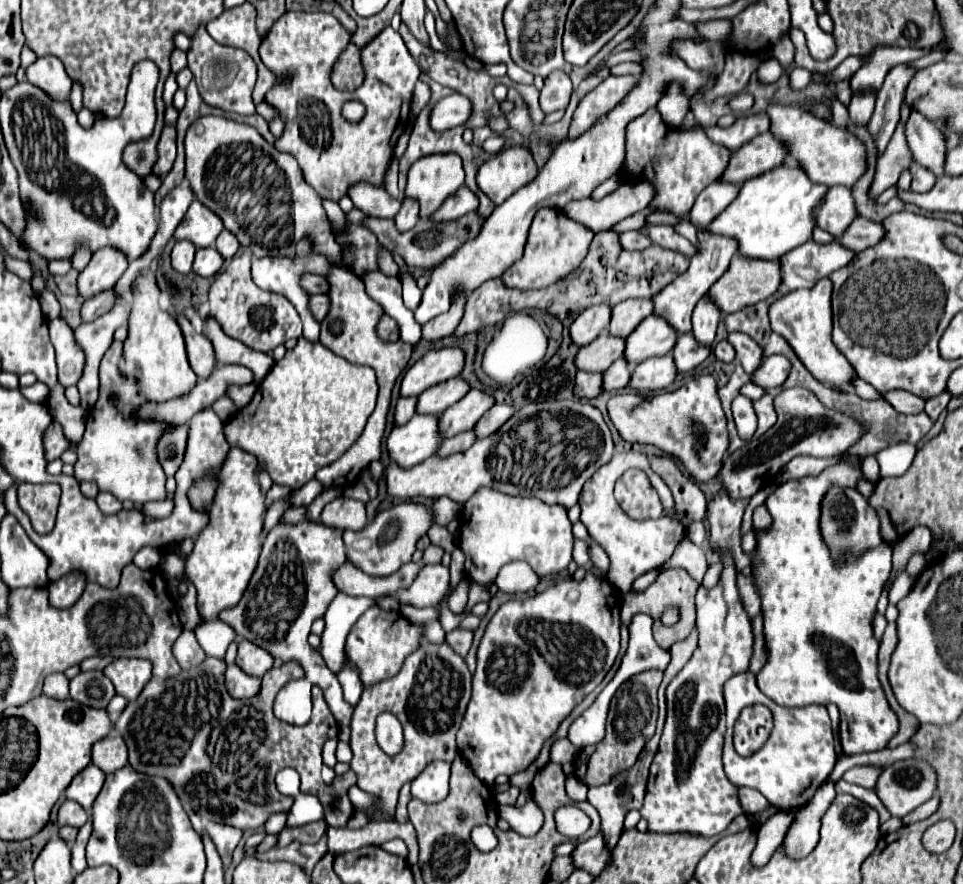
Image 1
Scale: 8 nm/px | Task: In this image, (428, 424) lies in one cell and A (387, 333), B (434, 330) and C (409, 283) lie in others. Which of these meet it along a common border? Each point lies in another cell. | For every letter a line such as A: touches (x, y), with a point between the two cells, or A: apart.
A: apart
B: apart
C: apart

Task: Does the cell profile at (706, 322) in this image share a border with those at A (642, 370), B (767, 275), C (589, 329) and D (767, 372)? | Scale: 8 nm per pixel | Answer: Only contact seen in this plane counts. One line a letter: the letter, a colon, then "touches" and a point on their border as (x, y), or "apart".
A: apart
B: touches (714, 304)
C: apart
D: apart

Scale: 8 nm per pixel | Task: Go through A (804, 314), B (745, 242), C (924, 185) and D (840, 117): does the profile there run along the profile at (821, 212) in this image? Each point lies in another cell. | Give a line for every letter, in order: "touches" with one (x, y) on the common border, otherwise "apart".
A: apart
B: touches (816, 205)
C: apart
D: apart

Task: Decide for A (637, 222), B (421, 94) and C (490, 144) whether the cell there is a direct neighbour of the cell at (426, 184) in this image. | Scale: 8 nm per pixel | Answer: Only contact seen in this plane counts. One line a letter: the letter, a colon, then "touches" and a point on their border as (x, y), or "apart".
A: apart
B: apart
C: apart

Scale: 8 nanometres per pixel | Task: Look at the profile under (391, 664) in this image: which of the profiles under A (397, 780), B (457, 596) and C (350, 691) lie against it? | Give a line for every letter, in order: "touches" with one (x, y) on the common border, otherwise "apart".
A: touches (399, 670)
B: apart
C: touches (358, 674)

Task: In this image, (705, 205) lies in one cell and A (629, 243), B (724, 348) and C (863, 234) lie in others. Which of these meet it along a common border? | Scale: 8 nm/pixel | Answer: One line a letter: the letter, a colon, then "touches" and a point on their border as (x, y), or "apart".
A: apart
B: apart
C: apart

